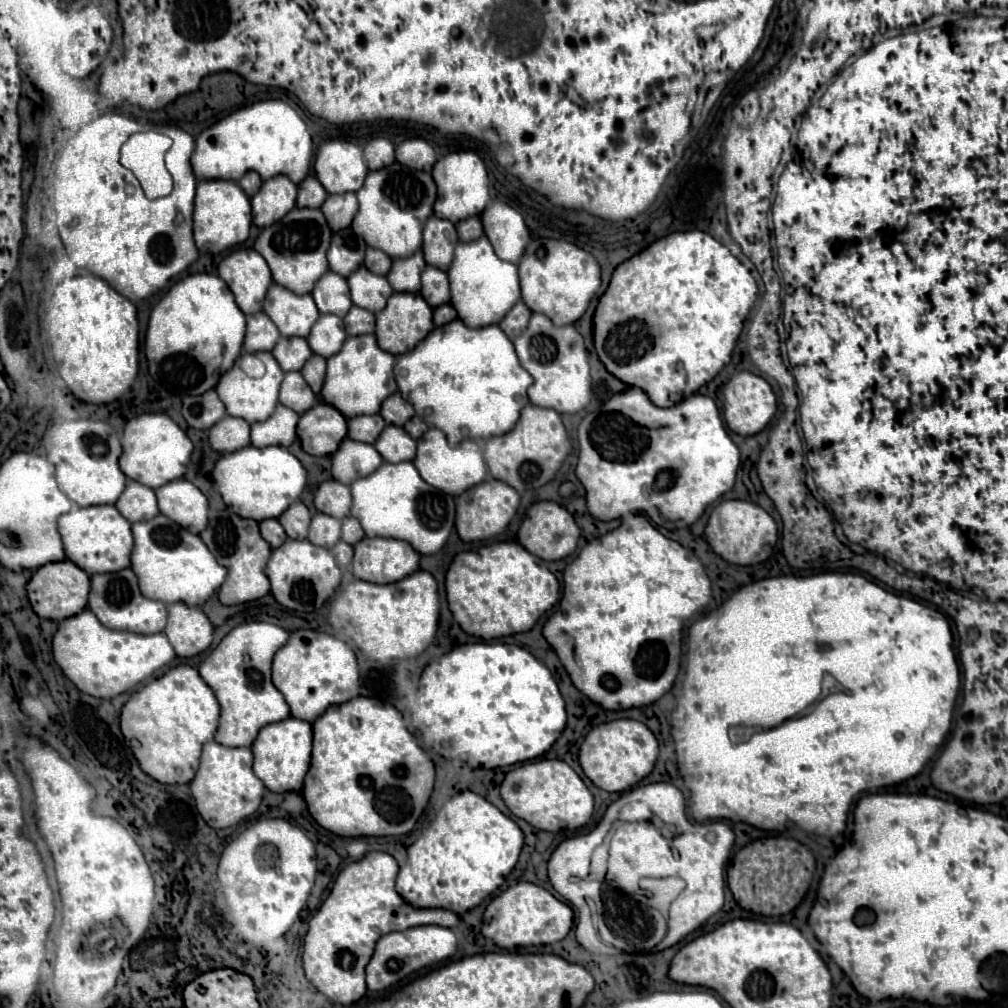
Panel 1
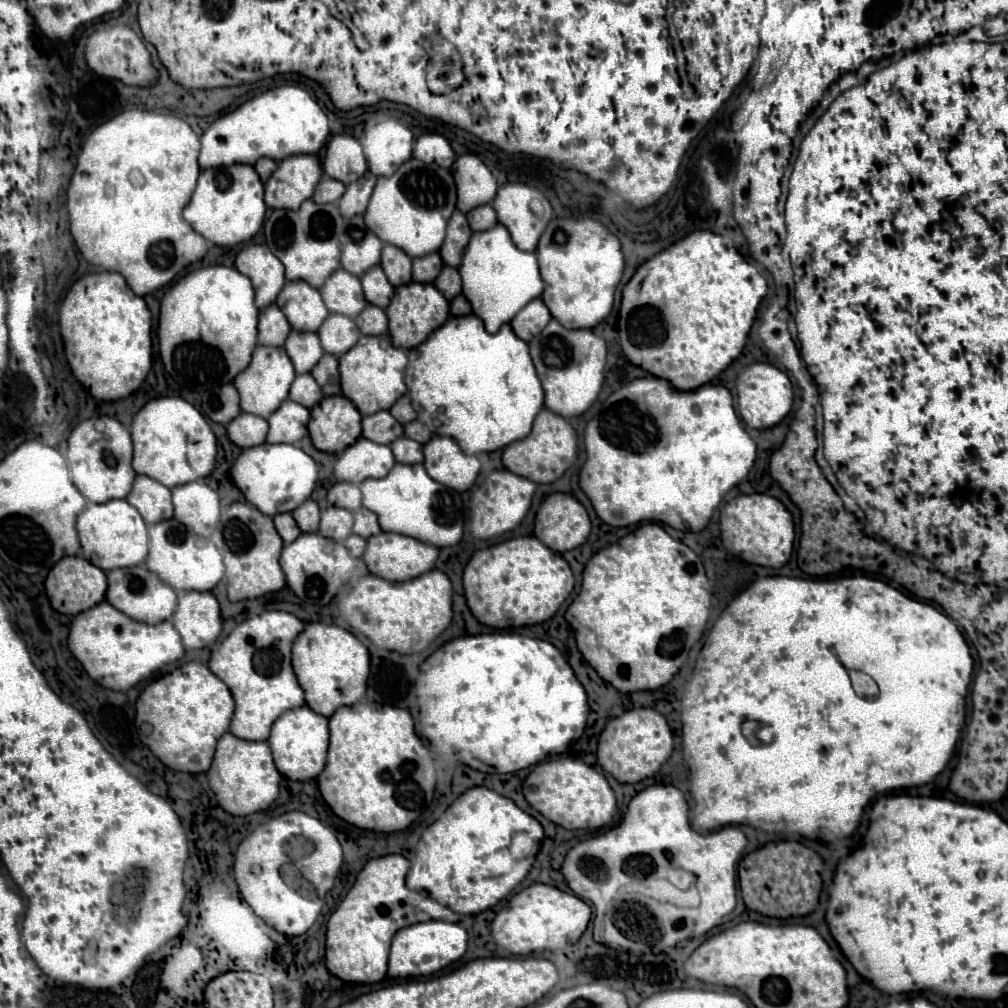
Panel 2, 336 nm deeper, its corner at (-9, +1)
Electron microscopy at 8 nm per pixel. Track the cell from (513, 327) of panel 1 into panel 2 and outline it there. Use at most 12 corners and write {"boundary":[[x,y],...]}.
{"boundary":[[531,300],[511,320],[511,328],[529,342],[545,328],[551,312],[543,300]]}

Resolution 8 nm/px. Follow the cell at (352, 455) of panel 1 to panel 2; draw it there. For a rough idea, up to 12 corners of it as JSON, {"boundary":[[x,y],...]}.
{"boundary":[[359,438],[335,462],[335,478],[361,484],[383,478],[389,446]]}

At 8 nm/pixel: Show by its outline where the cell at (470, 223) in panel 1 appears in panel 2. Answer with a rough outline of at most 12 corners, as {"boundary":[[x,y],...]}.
{"boundary":[[491,204],[467,212],[473,232],[489,230],[497,224]]}

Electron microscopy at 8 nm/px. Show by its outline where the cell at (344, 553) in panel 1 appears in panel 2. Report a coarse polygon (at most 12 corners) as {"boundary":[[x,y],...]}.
{"boundary":[[351,534],[343,544],[353,558],[363,556],[365,540]]}

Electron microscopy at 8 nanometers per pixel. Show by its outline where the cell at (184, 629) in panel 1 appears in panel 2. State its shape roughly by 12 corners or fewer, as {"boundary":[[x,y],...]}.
{"boundary":[[185,592],[171,624],[185,648],[205,648],[221,634],[211,592]]}

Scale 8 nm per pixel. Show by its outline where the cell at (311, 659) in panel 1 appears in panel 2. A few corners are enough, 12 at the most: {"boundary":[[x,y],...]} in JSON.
{"boundary":[[311,622],[293,644],[307,706],[329,718],[365,694],[369,652]]}

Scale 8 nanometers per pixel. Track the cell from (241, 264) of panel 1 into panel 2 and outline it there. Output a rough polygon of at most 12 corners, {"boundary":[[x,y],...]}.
{"boundary":[[265,244],[237,254],[257,308],[275,302],[285,284],[283,264]]}

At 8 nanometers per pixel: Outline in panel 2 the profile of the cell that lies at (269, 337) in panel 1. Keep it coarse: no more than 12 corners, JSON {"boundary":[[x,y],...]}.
{"boundary":[[277,304],[259,312],[259,344],[283,346],[291,326]]}

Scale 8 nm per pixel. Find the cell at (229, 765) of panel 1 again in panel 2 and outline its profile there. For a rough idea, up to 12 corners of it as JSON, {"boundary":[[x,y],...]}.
{"boundary":[[225,732],[207,772],[235,816],[269,808],[281,774],[267,742]]}

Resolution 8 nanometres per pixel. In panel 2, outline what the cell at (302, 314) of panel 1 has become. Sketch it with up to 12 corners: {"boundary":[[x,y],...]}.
{"boundary":[[285,282],[275,304],[293,330],[317,332],[329,314],[319,290]]}

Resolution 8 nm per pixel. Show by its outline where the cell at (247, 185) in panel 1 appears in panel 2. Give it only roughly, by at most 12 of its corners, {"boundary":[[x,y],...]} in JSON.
{"boundary":[[269,158],[255,162],[255,170],[261,176],[261,182],[277,168],[277,162]]}

